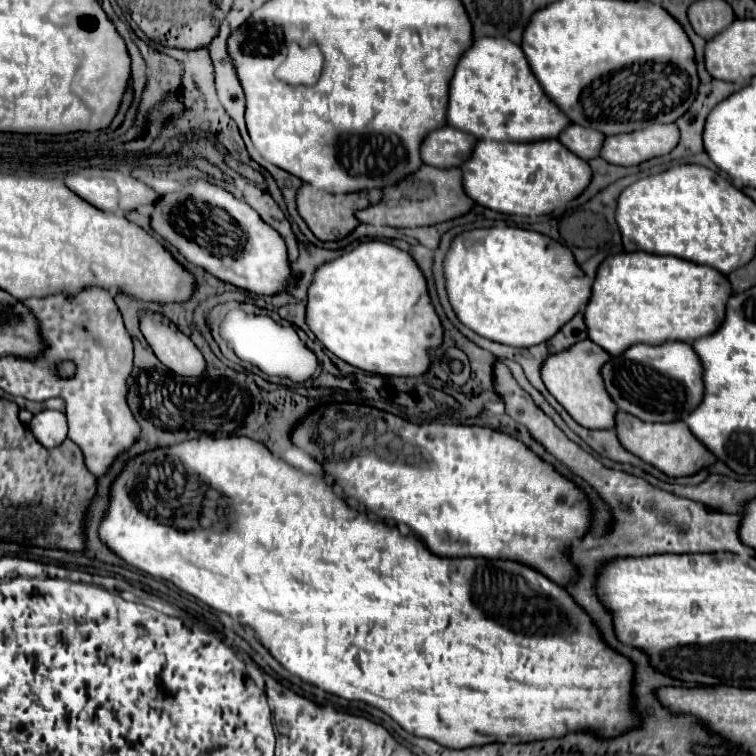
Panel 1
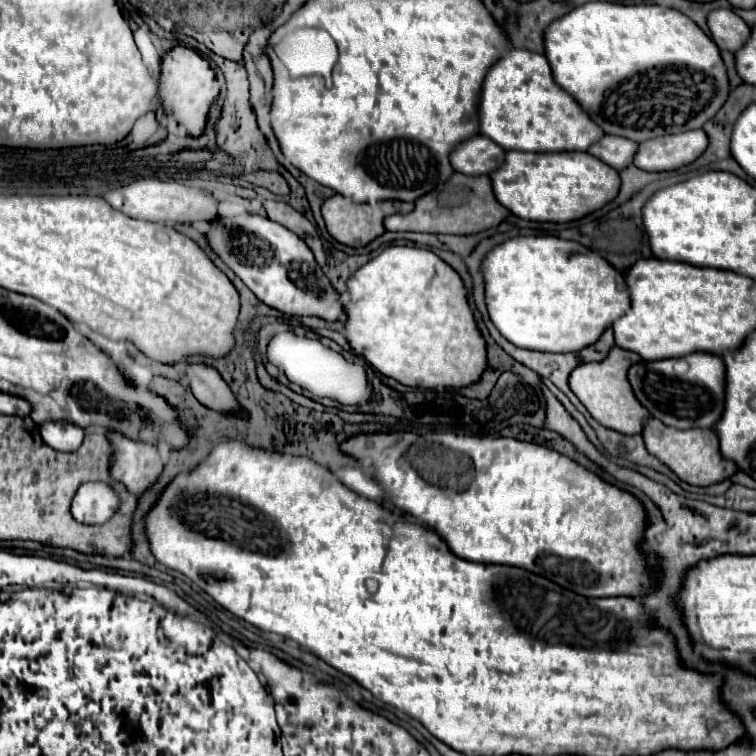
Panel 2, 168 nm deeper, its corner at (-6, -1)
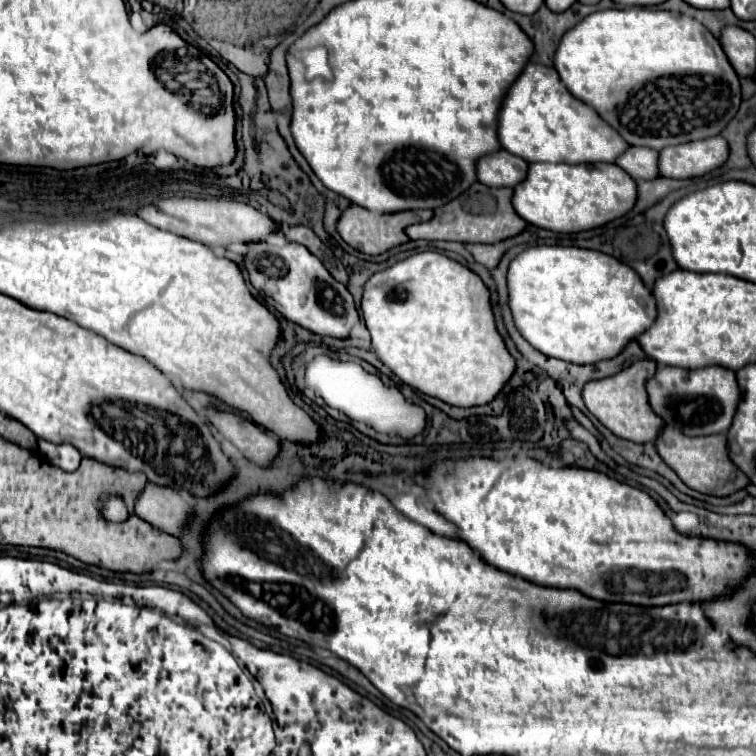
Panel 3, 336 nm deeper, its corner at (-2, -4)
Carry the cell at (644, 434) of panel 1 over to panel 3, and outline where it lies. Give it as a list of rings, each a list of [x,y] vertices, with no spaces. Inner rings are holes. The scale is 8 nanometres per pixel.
[[[665,426],[655,440],[659,456],[679,474],[679,478],[693,490],[711,494],[711,496],[729,496],[737,490],[743,490],[749,480],[729,458],[727,452],[727,434],[713,434],[713,436],[683,436],[683,432]]]

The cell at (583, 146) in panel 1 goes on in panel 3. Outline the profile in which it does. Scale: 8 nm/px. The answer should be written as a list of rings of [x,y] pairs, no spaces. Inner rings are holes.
[[[631,146],[617,164],[635,180],[655,180],[659,178],[659,152],[653,148]]]

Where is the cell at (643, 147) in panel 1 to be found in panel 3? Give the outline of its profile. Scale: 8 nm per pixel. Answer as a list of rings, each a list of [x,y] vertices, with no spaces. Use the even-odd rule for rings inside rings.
[[[713,136],[661,150],[659,172],[665,178],[697,178],[727,162],[727,140]]]

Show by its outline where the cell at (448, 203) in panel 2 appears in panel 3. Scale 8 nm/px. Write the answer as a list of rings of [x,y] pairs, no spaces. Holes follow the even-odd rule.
[[[473,184],[463,196],[435,210],[435,218],[425,224],[415,224],[407,228],[409,238],[413,240],[453,240],[453,242],[479,242],[479,244],[497,244],[507,238],[521,234],[529,224],[515,212],[511,188],[489,188],[485,184]]]

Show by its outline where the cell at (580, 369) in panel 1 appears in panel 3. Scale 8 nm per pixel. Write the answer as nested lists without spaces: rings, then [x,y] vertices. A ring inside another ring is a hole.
[[[639,360],[639,362],[631,364],[629,368],[625,368],[623,372],[619,372],[617,376],[589,382],[583,388],[583,400],[585,400],[587,410],[619,438],[625,438],[625,440],[631,440],[631,442],[637,442],[637,444],[655,442],[661,428],[665,426],[663,420],[659,420],[659,416],[655,416],[655,412],[651,412],[651,406],[647,404],[645,382],[655,372],[657,372],[655,362]]]

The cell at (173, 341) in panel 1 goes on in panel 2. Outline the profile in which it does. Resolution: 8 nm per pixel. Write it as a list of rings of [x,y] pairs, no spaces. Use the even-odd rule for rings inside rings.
[[[189,363],[185,367],[185,375],[189,379],[193,395],[207,407],[217,411],[235,411],[237,401],[231,395],[229,385],[223,381],[215,367],[205,363]]]

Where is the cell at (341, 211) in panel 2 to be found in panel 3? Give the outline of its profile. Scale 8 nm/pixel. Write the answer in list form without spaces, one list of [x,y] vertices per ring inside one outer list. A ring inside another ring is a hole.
[[[351,206],[343,212],[339,224],[337,224],[337,230],[341,234],[341,238],[353,246],[355,250],[363,252],[363,254],[371,254],[371,256],[377,256],[377,254],[383,254],[399,244],[405,244],[409,242],[409,236],[405,234],[405,228],[411,226],[411,224],[417,224],[417,222],[423,222],[423,220],[429,220],[429,212],[427,210],[407,210],[407,212],[395,212],[395,214],[377,214],[377,212],[371,212],[367,208],[361,208],[361,206]]]

